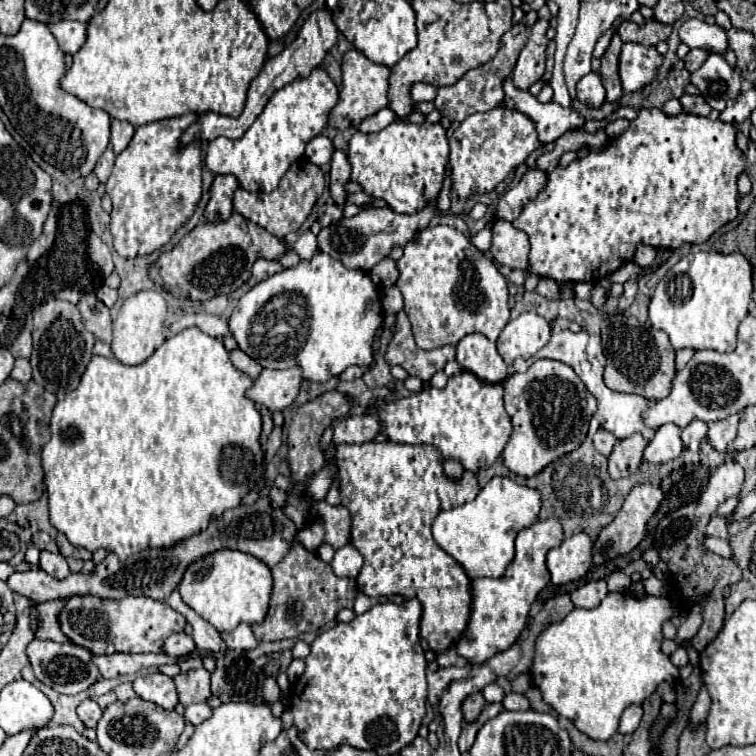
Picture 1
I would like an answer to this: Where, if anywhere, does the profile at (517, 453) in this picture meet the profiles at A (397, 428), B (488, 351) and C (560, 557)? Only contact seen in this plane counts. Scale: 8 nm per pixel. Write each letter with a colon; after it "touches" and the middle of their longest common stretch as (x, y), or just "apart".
A: touches (509, 418)
B: touches (505, 378)
C: apart

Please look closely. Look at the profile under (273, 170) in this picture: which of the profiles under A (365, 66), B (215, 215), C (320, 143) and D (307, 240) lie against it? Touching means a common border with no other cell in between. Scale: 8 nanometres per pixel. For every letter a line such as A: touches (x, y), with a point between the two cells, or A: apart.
A: touches (332, 108)
B: touches (231, 174)
C: touches (309, 141)
D: apart

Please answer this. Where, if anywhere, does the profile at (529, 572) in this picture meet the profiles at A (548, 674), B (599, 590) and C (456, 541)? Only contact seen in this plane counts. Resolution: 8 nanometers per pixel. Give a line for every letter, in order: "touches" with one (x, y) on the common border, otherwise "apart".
A: apart
B: apart
C: touches (511, 559)

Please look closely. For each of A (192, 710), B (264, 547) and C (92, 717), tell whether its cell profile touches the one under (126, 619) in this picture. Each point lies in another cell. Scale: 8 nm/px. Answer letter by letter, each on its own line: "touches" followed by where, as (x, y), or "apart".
A: apart
B: touches (117, 599)
C: apart

